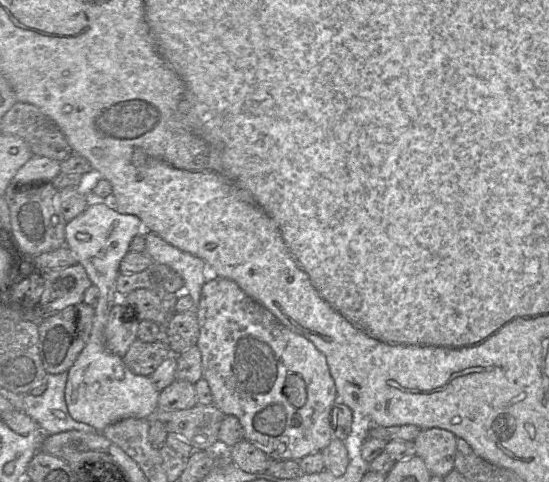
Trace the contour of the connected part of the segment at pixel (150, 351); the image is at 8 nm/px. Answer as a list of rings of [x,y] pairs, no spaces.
[[[136,339],[122,357],[129,370],[137,375],[151,376],[171,354],[165,341],[144,342]]]

